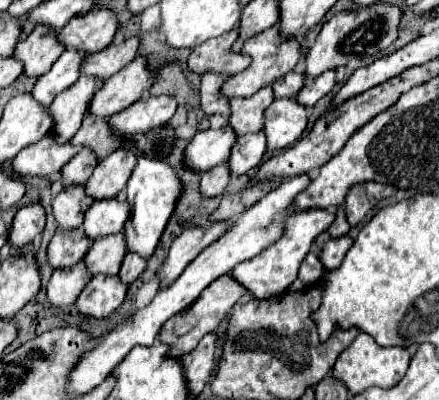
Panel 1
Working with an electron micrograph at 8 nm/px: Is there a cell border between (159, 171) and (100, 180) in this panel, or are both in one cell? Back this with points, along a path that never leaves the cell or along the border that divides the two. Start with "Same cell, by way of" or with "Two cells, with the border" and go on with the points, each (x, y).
Two cells, with the border (121, 146), (129, 147), (138, 157), (137, 166), (127, 183), (126, 190)

